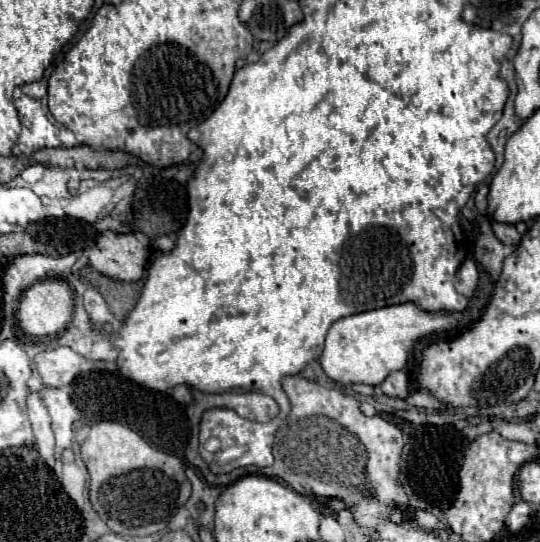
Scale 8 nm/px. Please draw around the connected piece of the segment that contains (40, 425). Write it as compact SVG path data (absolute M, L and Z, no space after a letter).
M32 392L28 396L26 406L28 406L28 418L30 418L30 424L32 424L32 430L34 430L34 436L36 436L36 448L40 452L40 458L48 466L54 466L54 458L52 458L54 456L54 434L52 434L52 428L50 428L48 412L42 406L38 392Z

